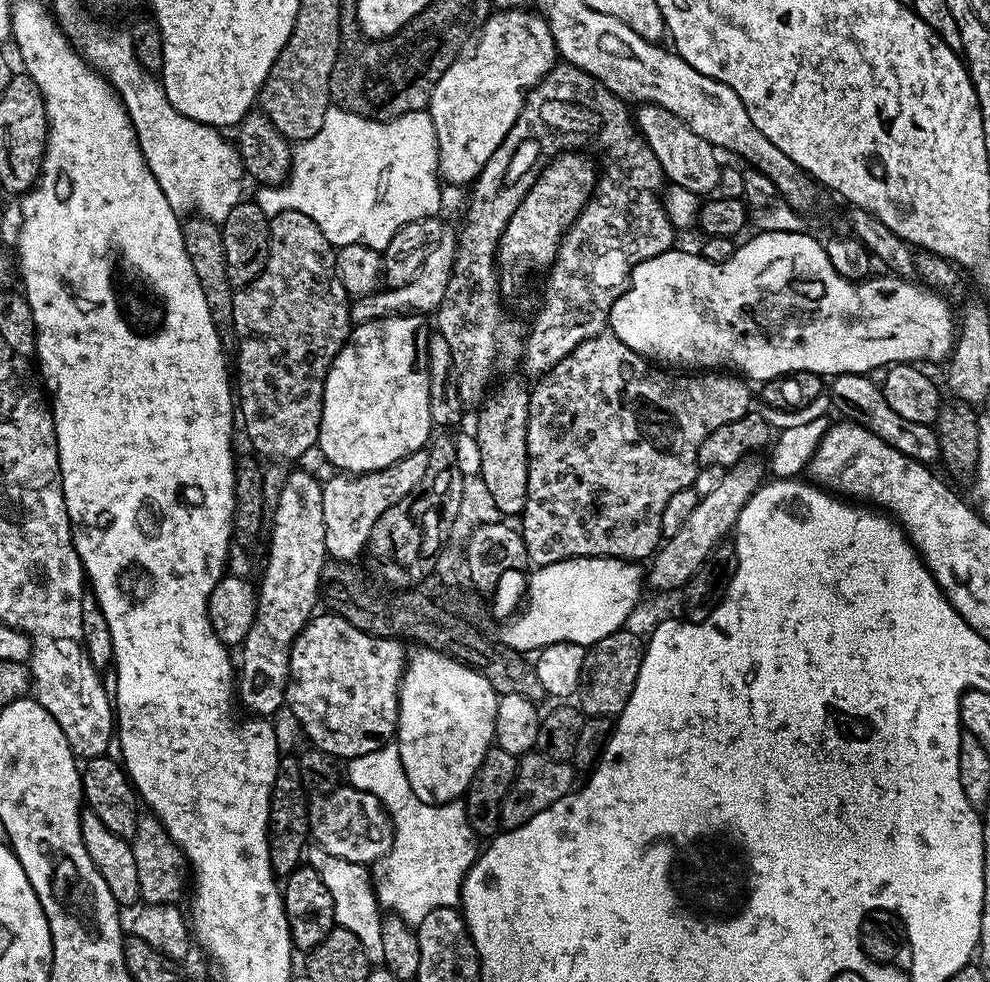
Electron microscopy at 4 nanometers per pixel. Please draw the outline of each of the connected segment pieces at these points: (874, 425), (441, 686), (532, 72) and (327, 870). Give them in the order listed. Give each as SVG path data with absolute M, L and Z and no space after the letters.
M847 372L835 377L830 384L831 407L836 412L840 411L845 421L861 424L863 428L882 438L882 442L894 446L894 450L898 450L906 458L914 458L920 464L935 465L940 460L940 443L936 437L935 427L901 418L887 404L883 387L877 381L875 384L872 379L871 375L858 372Z
M423 646L407 657L394 737L410 788L422 802L459 801L496 739L498 694L481 672Z
M524 8L493 11L479 25L480 37L476 40L476 49L469 56L468 53L461 54L434 86L426 111L434 122L434 134L438 138L439 173L447 183L449 180L452 184L468 186L475 181L484 163L494 154L494 150L498 150L498 146L502 146L506 134L510 134L514 122L521 119L520 111L526 108L526 93L535 89L557 63L556 43L548 24L539 11L528 11Z
M311 845L306 852L309 867L315 869L334 901L335 925L350 930L362 942L364 948L378 948L382 944L382 908L376 898L371 871L365 864L347 862L337 858L320 845Z

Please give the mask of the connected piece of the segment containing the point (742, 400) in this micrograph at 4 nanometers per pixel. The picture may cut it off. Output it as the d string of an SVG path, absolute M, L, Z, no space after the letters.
M611 330L599 332L586 342L582 342L566 358L562 358L550 371L543 373L540 380L531 389L528 397L528 429L526 430L526 450L528 451L528 493L526 506L522 513L524 528L522 535L528 559L533 565L541 566L562 562L564 559L579 556L612 556L635 562L644 562L655 553L662 543L660 527L662 526L662 510L666 510L666 502L678 494L678 490L693 487L696 483L698 465L696 455L698 446L718 426L726 426L726 422L734 422L734 418L742 418L753 407L754 396L748 393L749 385L739 375L716 376L720 374L680 374L684 376L667 376L659 367L653 366L645 357L639 356L630 346L626 346Z

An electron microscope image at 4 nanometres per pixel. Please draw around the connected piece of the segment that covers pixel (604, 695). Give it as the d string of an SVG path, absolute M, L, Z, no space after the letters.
M619 630L607 634L584 653L578 689L579 695L584 695L584 701L579 701L578 707L585 717L619 717L638 682L646 644L643 639L639 640L634 633L626 631Z

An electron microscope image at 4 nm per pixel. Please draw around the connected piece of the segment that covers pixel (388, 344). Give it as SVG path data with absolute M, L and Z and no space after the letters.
M399 315L384 316L377 320L357 324L353 327L349 337L345 340L340 353L334 358L334 362L328 371L328 377L324 383L324 405L322 406L322 418L320 419L320 439L318 445L323 452L327 463L333 469L344 474L359 474L382 470L402 458L406 458L412 452L421 451L429 443L434 432L434 423L430 410L430 378L428 377L428 340L430 328L424 325L423 315L405 315L403 319Z

